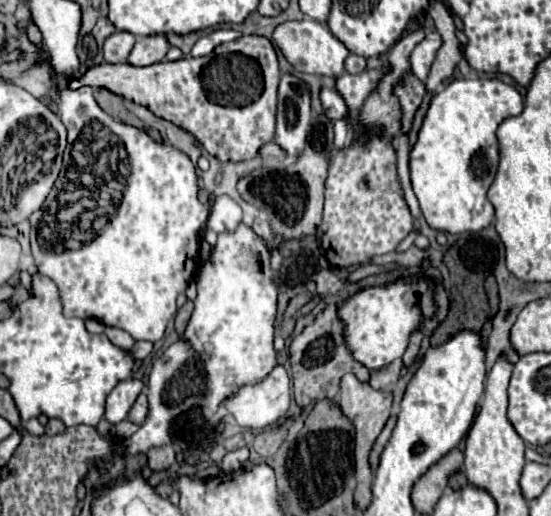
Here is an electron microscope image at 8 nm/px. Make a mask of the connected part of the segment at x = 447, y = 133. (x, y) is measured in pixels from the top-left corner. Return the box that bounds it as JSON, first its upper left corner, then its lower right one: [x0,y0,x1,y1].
[410,78,524,234]

